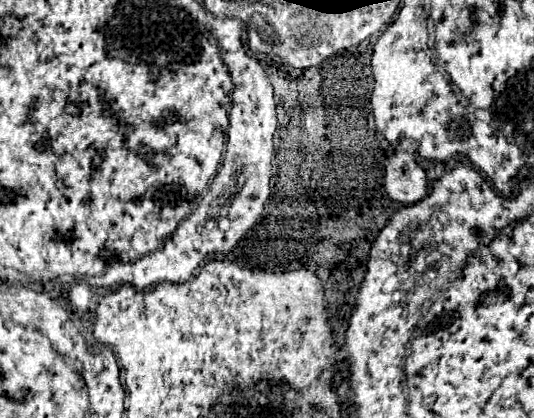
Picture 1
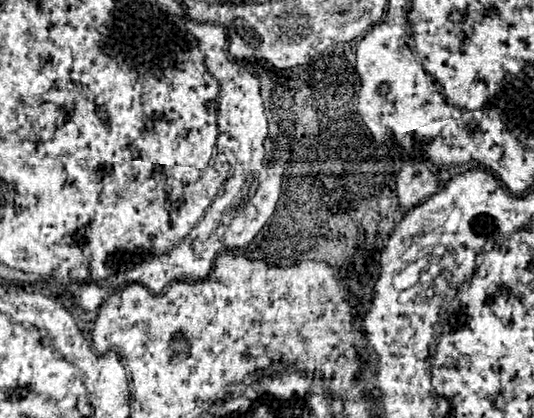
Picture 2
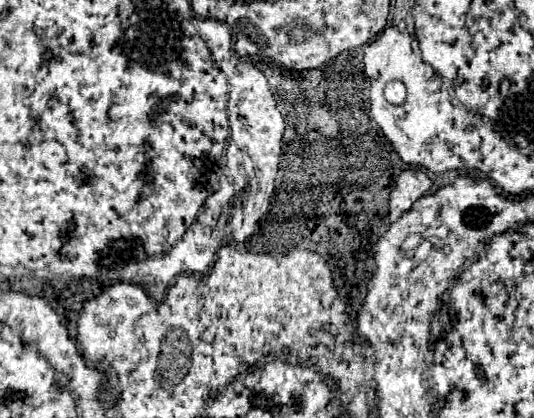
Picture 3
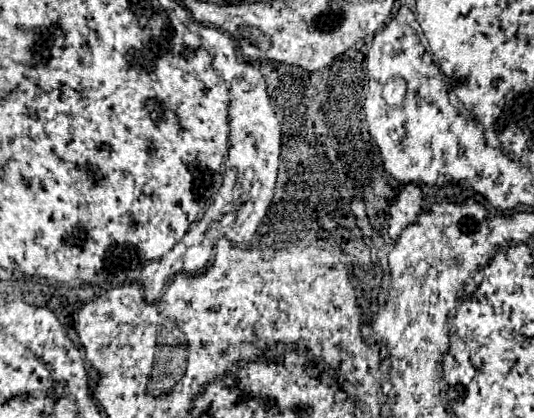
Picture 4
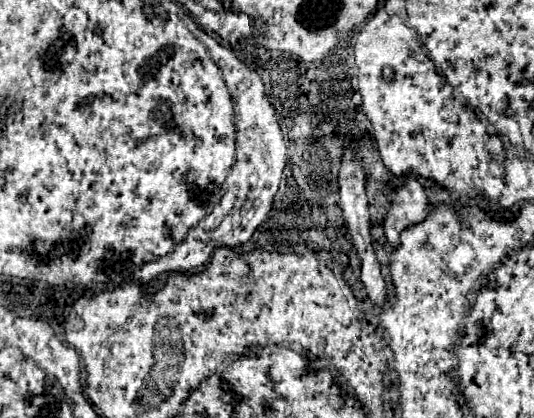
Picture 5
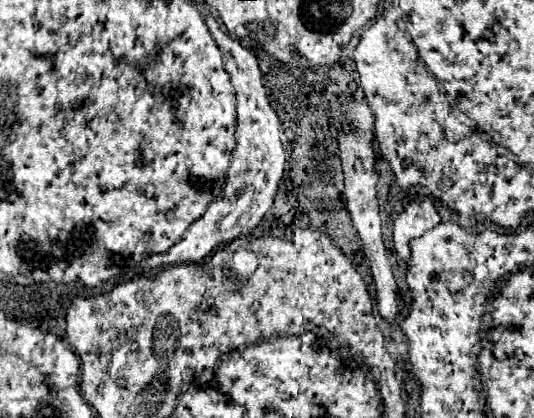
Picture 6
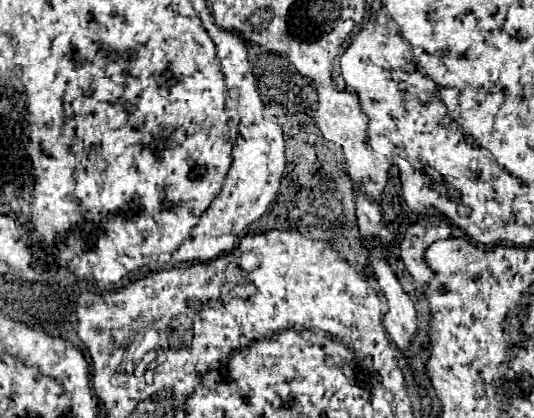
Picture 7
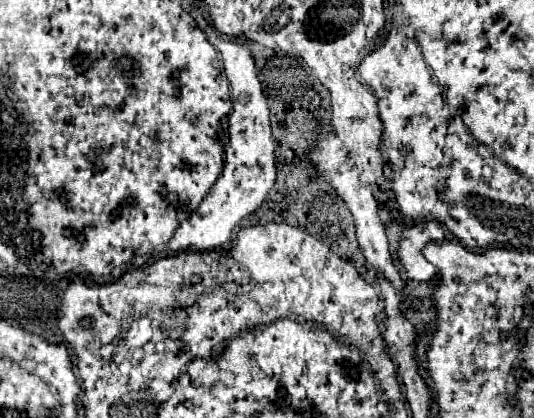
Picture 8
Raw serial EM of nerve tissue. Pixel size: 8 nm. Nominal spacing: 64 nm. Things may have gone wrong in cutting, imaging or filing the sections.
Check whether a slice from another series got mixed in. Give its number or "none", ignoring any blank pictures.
none

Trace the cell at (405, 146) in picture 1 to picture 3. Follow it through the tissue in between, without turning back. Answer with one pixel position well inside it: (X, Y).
(412, 184)

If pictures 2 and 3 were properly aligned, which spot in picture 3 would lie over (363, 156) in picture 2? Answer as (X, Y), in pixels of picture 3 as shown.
(358, 156)

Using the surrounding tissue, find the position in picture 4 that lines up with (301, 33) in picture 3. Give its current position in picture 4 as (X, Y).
(307, 30)

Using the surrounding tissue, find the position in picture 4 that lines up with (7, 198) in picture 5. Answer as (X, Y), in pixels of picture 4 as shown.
(10, 187)

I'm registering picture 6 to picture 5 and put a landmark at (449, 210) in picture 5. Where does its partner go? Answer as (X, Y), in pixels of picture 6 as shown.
(454, 215)

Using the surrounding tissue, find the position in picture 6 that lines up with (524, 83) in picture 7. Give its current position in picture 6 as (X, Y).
(527, 86)

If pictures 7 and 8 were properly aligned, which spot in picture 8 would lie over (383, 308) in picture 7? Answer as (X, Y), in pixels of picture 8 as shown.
(374, 303)

